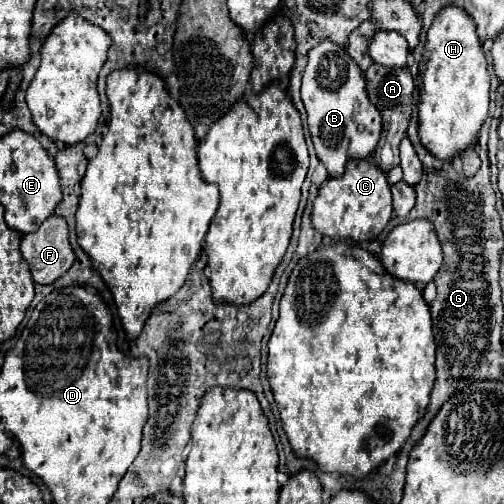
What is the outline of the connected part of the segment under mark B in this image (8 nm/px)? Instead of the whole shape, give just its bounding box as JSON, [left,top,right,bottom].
[301,40,381,176]

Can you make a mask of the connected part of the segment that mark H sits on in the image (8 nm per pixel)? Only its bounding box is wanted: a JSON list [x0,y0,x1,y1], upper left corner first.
[419,4,489,160]

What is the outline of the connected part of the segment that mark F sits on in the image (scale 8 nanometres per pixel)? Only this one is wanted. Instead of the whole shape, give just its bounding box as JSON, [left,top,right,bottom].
[21,214,75,284]

